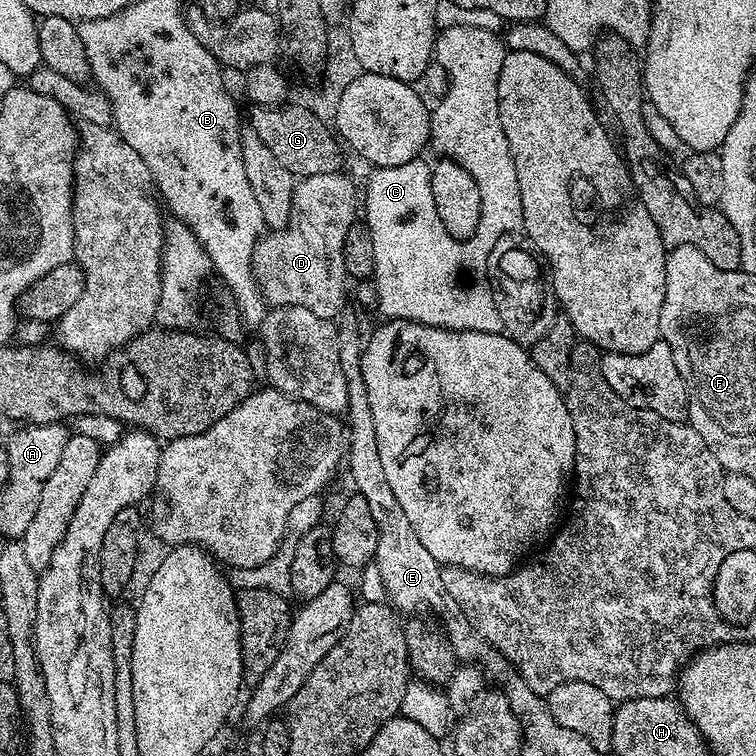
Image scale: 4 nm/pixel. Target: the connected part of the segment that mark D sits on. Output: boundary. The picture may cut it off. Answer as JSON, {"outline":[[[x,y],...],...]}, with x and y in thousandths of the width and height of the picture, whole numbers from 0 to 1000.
{"outline":[[[446,225],[393,237],[386,250],[384,294],[376,302],[356,306],[339,321],[333,362],[360,407],[403,407],[433,423],[451,417],[455,390],[459,393],[463,386],[452,325],[458,304],[474,291],[471,249],[464,235],[452,229]]]}

